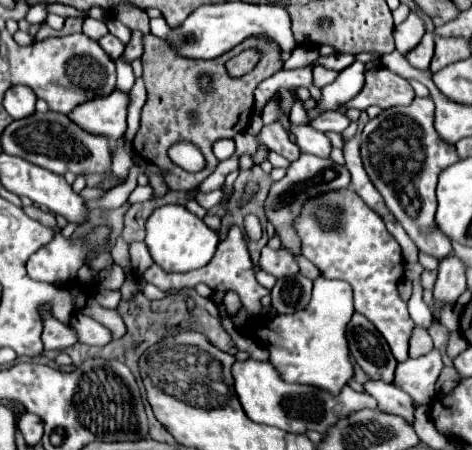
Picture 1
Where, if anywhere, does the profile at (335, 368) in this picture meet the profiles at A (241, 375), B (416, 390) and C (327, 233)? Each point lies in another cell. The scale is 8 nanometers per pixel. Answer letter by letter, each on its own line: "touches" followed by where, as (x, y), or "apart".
A: touches (304, 383)
B: apart
C: touches (344, 281)

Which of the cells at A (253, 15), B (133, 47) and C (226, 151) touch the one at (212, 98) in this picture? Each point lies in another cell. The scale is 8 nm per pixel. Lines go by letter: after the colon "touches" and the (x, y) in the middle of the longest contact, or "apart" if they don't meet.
A: touches (199, 58)
B: touches (143, 47)
C: touches (214, 143)

